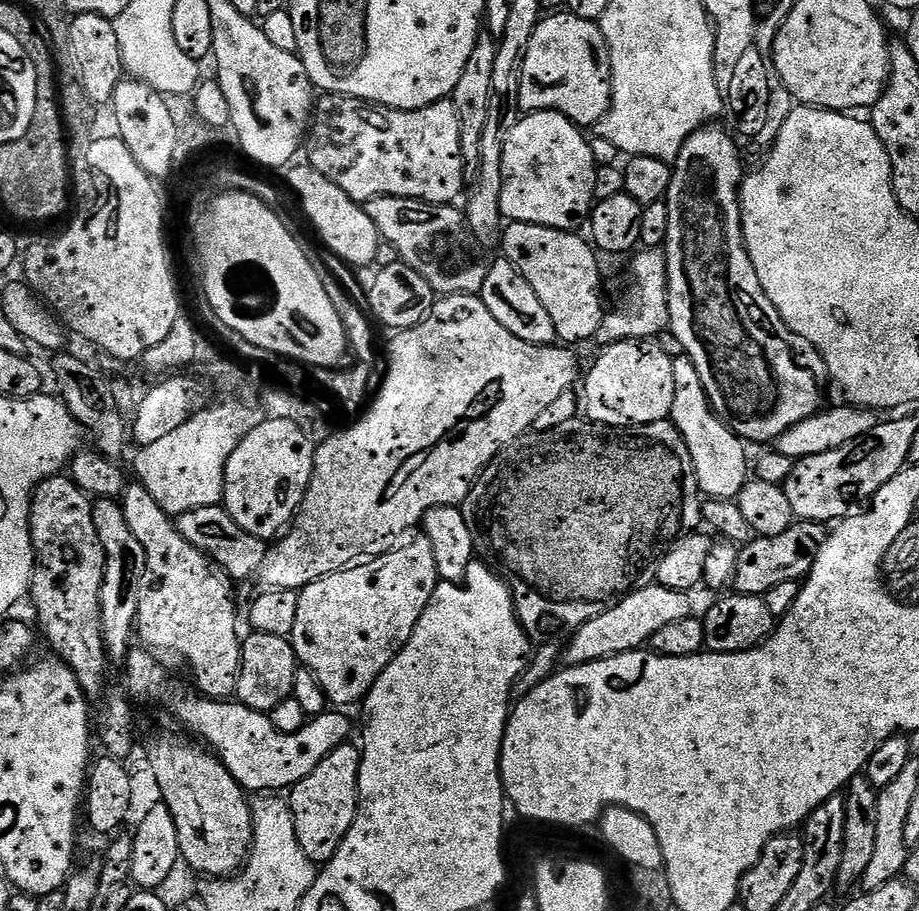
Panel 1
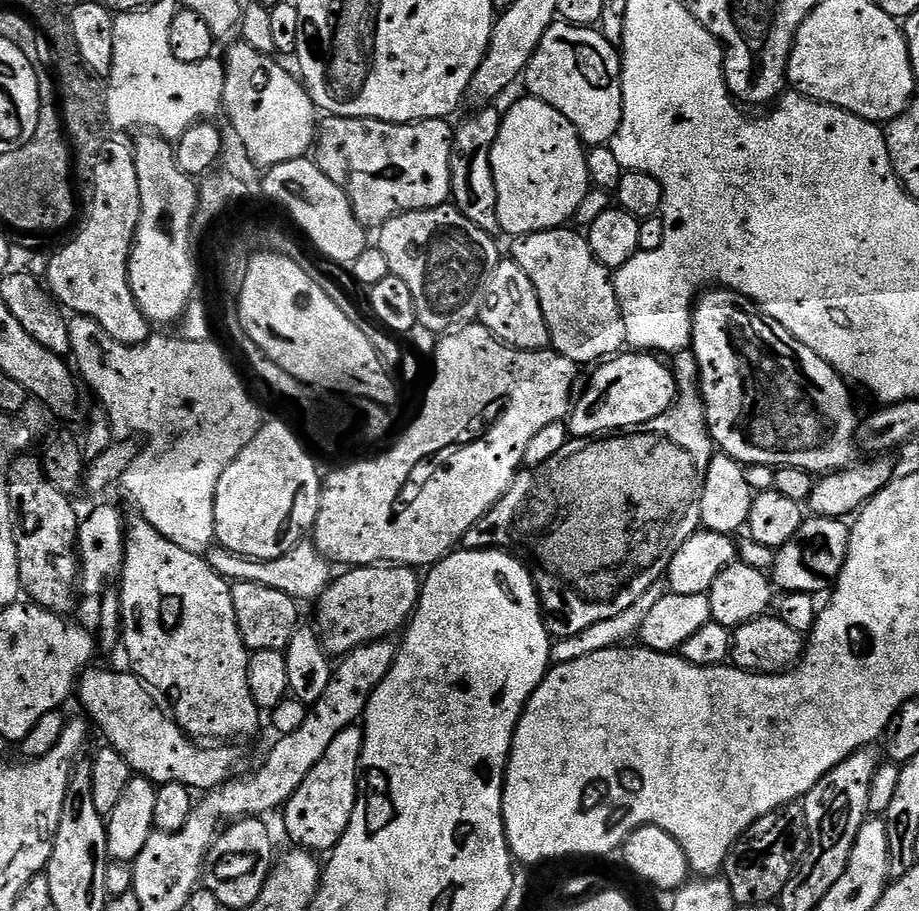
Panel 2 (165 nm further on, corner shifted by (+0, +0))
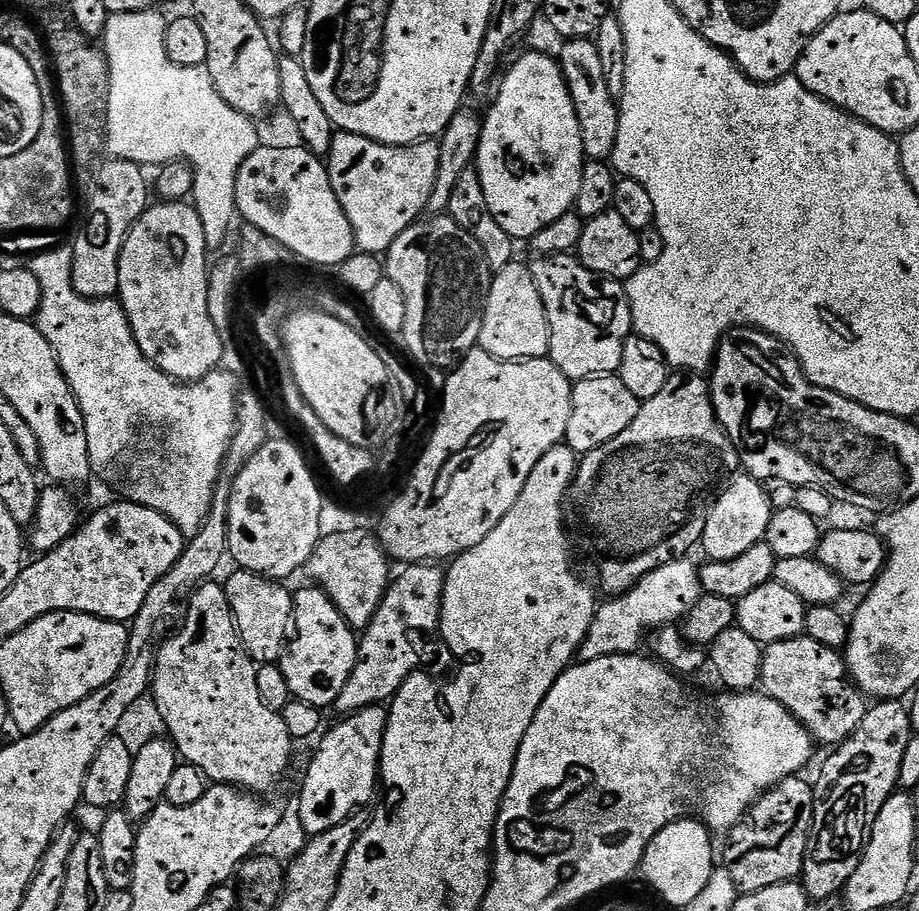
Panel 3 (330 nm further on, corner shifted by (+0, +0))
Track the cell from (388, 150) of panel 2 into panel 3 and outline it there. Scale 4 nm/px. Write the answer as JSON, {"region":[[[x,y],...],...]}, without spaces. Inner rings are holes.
{"region":[[[337,131],[326,157],[330,186],[346,214],[356,239],[356,248],[371,256],[387,253],[388,248],[411,224],[425,215],[434,178],[438,178],[440,145],[435,139],[421,140],[419,144],[379,144],[353,132]]]}

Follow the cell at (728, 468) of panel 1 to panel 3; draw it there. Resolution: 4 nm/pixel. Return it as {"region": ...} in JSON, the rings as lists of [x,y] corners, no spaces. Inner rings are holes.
{"region":[[[738,474],[732,479],[734,480],[727,483],[713,503],[703,530],[700,548],[704,550],[708,560],[733,560],[752,546],[761,543],[768,532],[772,509],[761,481],[747,474]]]}

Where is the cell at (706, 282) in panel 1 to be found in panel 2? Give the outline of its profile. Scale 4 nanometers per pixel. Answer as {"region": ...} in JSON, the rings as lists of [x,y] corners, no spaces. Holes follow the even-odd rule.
{"region":[[[722,287],[705,291],[692,310],[690,352],[698,369],[699,383],[703,385],[704,403],[711,415],[733,416],[732,432],[736,436],[717,435],[714,440],[721,453],[743,466],[801,468],[813,474],[831,474],[853,467],[852,444],[854,448],[862,416],[856,413],[845,377],[810,350],[808,344],[798,342],[786,326],[774,322],[774,318],[767,316],[750,298]]]}

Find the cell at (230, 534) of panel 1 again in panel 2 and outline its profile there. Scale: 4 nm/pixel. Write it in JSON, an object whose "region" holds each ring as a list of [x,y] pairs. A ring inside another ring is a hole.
{"region":[[[312,542],[298,544],[288,553],[273,560],[252,560],[250,557],[232,553],[224,547],[213,546],[208,549],[206,559],[209,566],[229,582],[237,584],[258,582],[258,586],[270,586],[274,590],[282,590],[282,594],[286,594],[297,602],[303,602],[303,600],[319,601],[320,595],[331,586],[334,579],[333,561],[323,556],[317,550],[315,543]]]}

